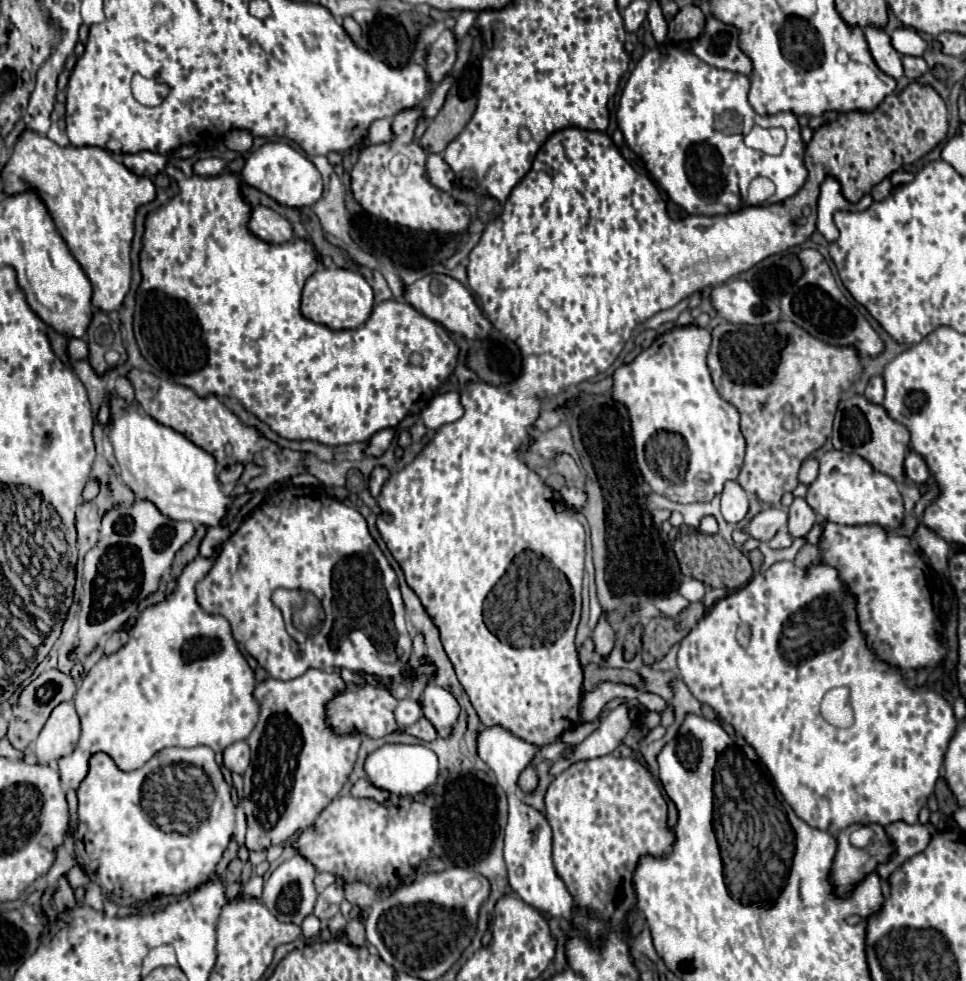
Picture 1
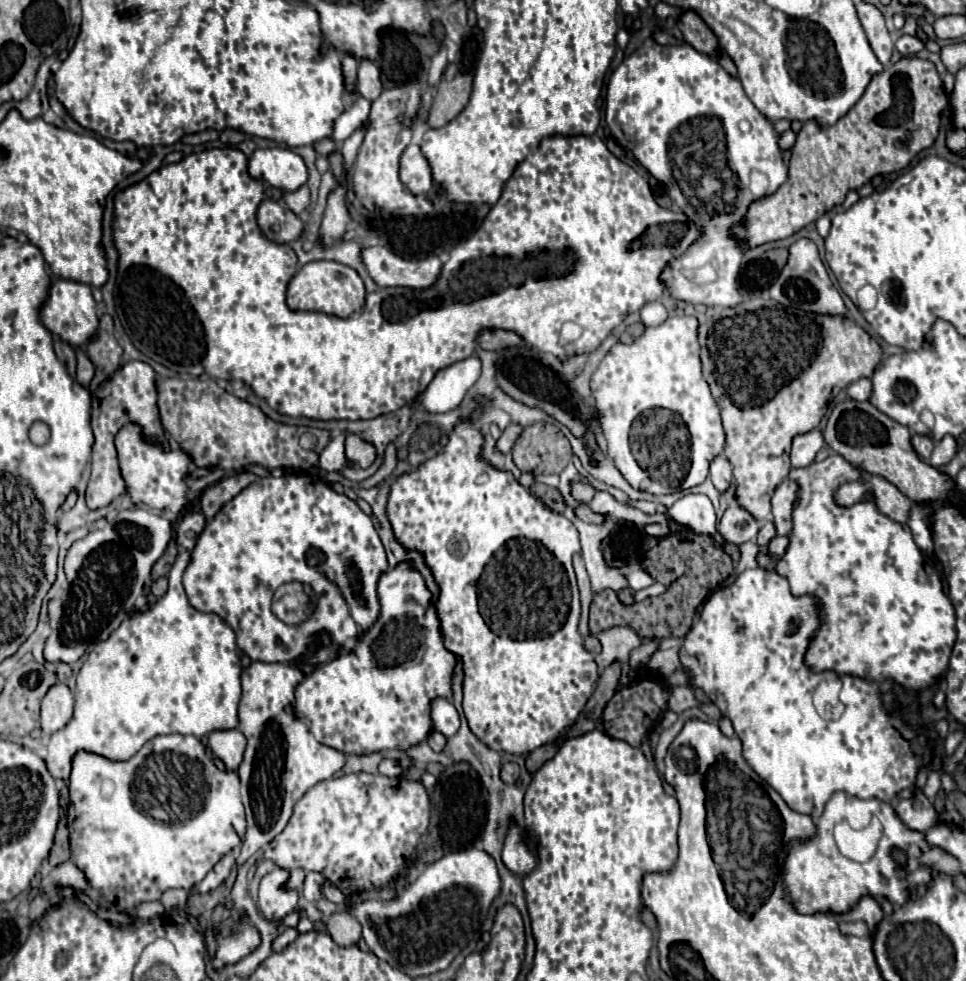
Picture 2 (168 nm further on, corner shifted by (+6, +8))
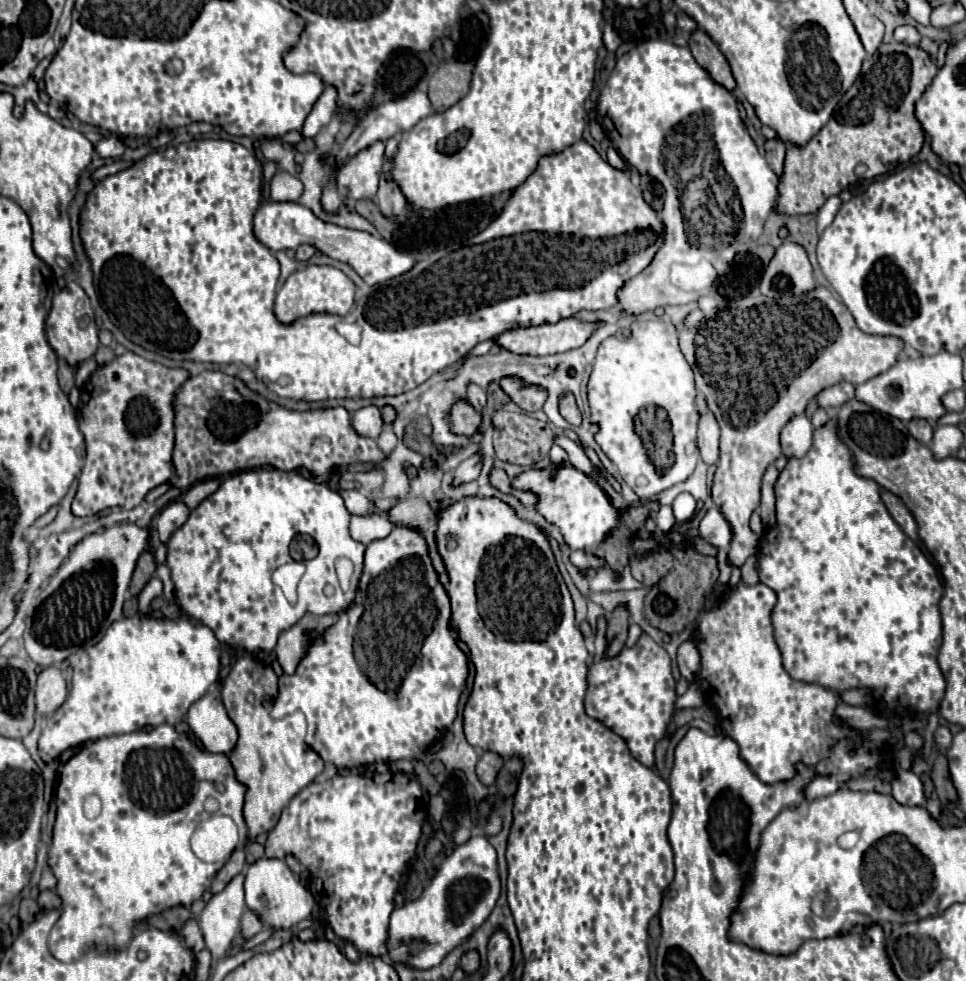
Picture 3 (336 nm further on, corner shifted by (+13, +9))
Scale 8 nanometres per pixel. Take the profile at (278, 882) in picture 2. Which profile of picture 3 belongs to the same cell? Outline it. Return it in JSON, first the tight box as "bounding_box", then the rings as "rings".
{"bounding_box":[240,911,264,939],"rings":[[[244,911],[242,921],[240,921],[240,935],[242,935],[244,939],[254,937],[262,927],[264,927],[264,925],[260,923],[260,919],[258,919],[252,911]]]}

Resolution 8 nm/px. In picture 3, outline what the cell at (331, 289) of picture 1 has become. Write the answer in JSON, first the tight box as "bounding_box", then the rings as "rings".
{"bounding_box":[274,265,354,325],"rings":[[[308,265],[306,269],[294,271],[288,281],[280,287],[274,303],[274,315],[282,325],[290,325],[310,313],[334,313],[346,315],[354,303],[354,283],[340,269],[330,265]]]}

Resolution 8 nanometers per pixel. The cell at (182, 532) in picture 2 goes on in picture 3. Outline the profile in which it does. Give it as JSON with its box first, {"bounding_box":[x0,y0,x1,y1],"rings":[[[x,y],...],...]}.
{"bounding_box":[158,501,190,543],"rings":[[[172,501],[170,505],[166,505],[160,515],[158,515],[158,533],[160,533],[160,541],[166,543],[170,539],[170,535],[182,527],[186,523],[190,515],[190,509],[182,503],[182,501]]]}

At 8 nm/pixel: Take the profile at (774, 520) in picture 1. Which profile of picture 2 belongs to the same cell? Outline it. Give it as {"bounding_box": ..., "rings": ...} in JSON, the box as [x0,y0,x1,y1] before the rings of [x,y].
{"bounding_box":[719,504,761,544],"rings":[[[739,504],[729,506],[719,522],[721,536],[733,544],[743,544],[747,540],[757,538],[759,528],[761,524],[745,508],[739,508]]]}

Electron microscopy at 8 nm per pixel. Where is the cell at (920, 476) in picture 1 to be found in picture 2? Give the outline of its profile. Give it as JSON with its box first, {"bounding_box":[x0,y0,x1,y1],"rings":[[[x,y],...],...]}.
{"bounding_box":[911,434,935,460],"rings":[[[919,434],[911,436],[911,444],[913,444],[913,450],[919,454],[921,460],[929,458],[933,448],[935,448],[935,444],[933,444],[933,440],[929,436],[919,436]]]}

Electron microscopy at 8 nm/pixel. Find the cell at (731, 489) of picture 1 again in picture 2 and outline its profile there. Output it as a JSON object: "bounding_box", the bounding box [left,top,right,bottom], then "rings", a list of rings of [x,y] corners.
{"bounding_box":[711,456,733,492],"rings":[[[717,456],[711,462],[711,480],[719,492],[727,492],[727,488],[731,486],[733,472],[731,472],[731,464],[725,456]]]}

